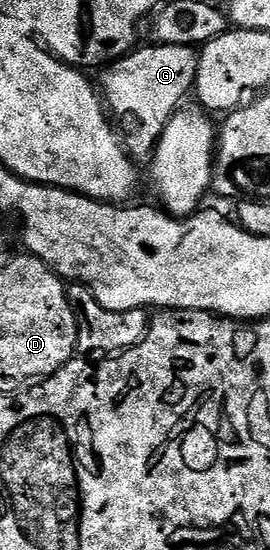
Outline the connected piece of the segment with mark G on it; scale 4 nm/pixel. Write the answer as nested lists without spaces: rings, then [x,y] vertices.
[[[164,43],[150,46],[140,46],[123,58],[108,62],[101,71],[102,98],[117,123],[119,118],[118,126],[121,128],[126,150],[135,161],[150,160],[167,122],[180,110],[184,102],[182,99],[192,94],[199,64],[199,51],[195,47]]]

